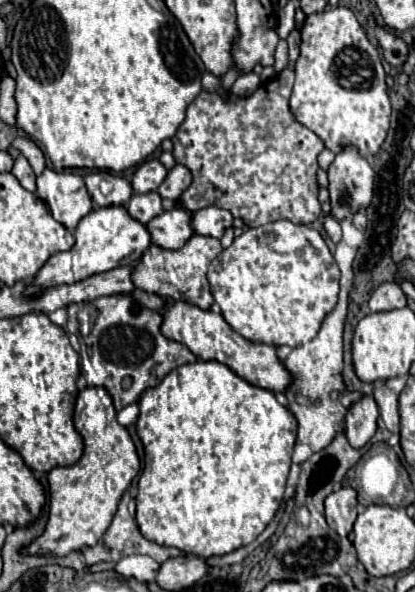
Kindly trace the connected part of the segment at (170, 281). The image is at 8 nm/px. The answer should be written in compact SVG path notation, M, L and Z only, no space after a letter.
M194 234L180 250L164 250L152 244L142 254L142 258L132 266L130 278L132 278L132 284L144 292L152 292L170 300L184 300L184 302L200 306L202 310L208 310L214 298L210 294L206 270L220 252L222 252L222 246L218 238L200 236L200 234Z

